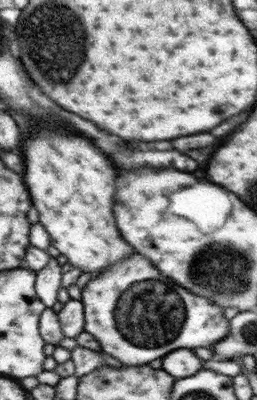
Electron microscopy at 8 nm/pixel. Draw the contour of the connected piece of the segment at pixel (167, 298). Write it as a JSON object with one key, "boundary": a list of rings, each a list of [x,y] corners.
{"boundary":[[[132,256],[126,264],[118,264],[118,268],[104,272],[100,278],[91,278],[81,290],[81,301],[85,306],[86,331],[102,343],[104,353],[128,367],[150,364],[176,348],[196,348],[218,342],[226,336],[230,326],[222,308],[204,296],[194,296],[186,292],[186,288],[176,286],[170,276],[164,276],[144,256]]]}

